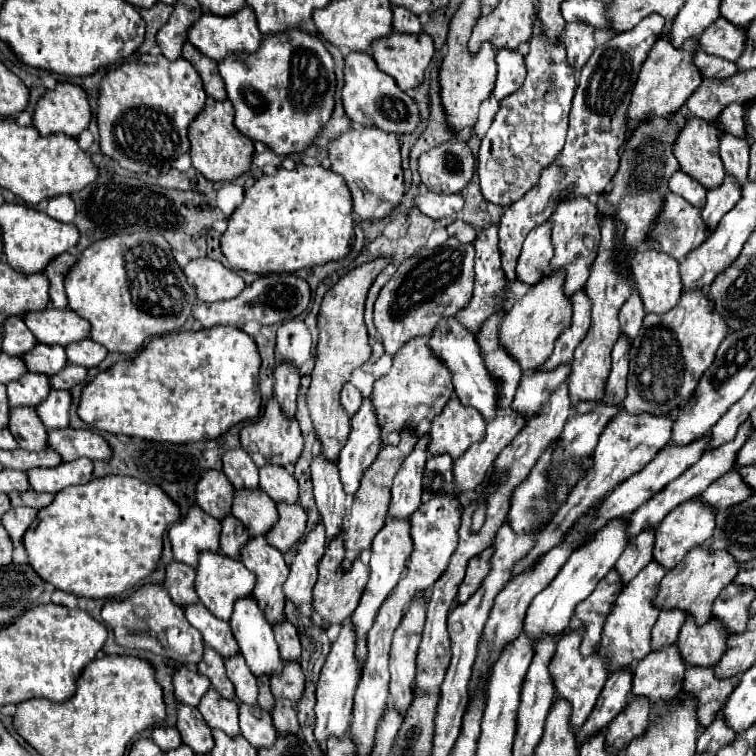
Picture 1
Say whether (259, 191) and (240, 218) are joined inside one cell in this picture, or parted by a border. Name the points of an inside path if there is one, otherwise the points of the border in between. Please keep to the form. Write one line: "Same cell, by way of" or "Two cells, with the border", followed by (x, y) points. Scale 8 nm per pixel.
Same cell, by way of (257, 209)

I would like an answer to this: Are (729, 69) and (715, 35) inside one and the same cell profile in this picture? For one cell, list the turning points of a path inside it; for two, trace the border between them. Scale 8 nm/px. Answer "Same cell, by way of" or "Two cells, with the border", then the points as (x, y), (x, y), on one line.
Two cells, with the border (698, 49), (700, 49), (702, 52), (708, 53), (710, 56), (722, 57), (727, 61), (734, 62)

